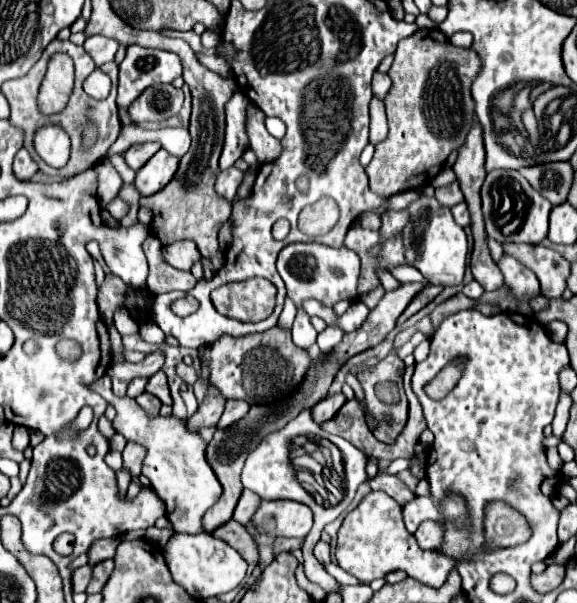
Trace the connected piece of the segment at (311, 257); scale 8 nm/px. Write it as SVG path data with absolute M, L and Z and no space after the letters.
M294 242L282 248L278 258L278 272L286 284L288 296L300 308L300 302L306 298L316 298L326 306L334 306L340 300L358 298L358 276L360 276L360 258L348 248L330 248L316 242Z

